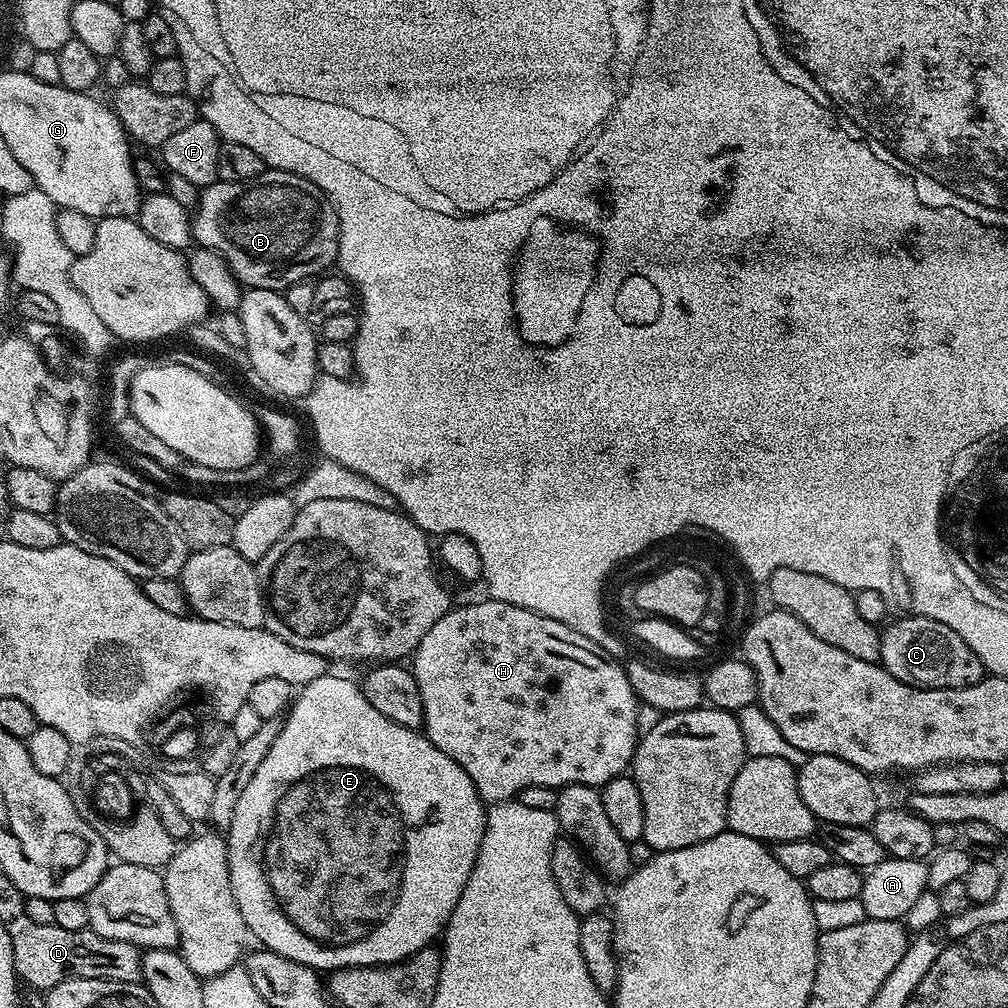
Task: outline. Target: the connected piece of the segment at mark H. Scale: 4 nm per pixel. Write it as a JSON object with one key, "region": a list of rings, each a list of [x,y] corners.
{"region":[[[483,598],[477,604],[454,606],[418,642],[416,651],[410,657],[410,667],[414,678],[418,682],[418,694],[422,698],[424,711],[423,735],[429,742],[438,746],[442,754],[450,754],[466,774],[470,774],[470,782],[478,790],[481,800],[485,802],[499,802],[519,797],[520,791],[526,786],[546,786],[561,789],[568,784],[586,784],[602,786],[616,776],[625,775],[632,763],[632,756],[636,753],[638,737],[635,732],[635,712],[638,705],[636,691],[630,686],[625,665],[619,659],[613,658],[602,651],[596,643],[558,622],[554,618],[546,618],[542,614],[530,611],[529,608],[514,606],[510,602]]]}

